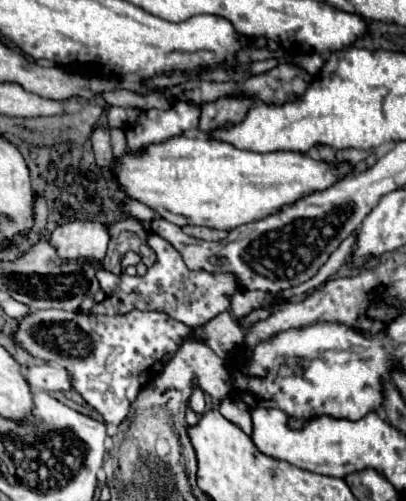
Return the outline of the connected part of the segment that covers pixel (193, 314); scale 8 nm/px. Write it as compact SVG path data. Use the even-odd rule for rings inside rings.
M158 234L148 236L148 246L156 252L158 258L156 264L148 268L144 276L128 276L128 274L116 276L106 270L98 270L100 292L96 292L92 298L86 298L80 310L84 314L108 314L108 316L126 314L134 308L156 310L166 312L174 320L180 320L188 326L198 326L230 308L228 296L236 292L236 280L230 274L208 274L188 270L176 248Z

